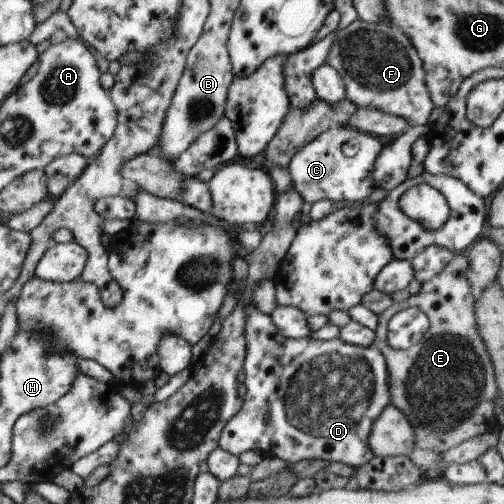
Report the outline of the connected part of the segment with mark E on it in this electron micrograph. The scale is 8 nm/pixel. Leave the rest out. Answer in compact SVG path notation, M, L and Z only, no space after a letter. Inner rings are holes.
M455 254L439 275L433 276L433 278L431 280L427 280L427 282L420 283L420 289L416 295L409 295L407 299L398 303L392 301L392 303L383 310L383 312L380 312L377 315L377 328L374 330L374 339L372 340L371 345L381 353L381 356L384 356L384 360L387 362L389 401L395 408L399 408L401 412L408 417L413 429L416 430L415 446L418 449L435 451L437 453L445 452L445 450L449 450L449 448L456 447L458 444L463 443L464 440L472 439L474 436L484 434L484 432L487 432L487 424L489 424L489 422L493 422L493 402L491 402L491 400L493 400L495 396L499 398L499 390L495 388L495 382L493 382L493 368L491 368L492 359L488 354L487 346L484 344L484 341L481 340L480 331L477 328L476 316L473 316L473 296L469 294L469 282L465 282L465 278L463 278L467 272L468 266L465 256ZM409 307L417 307L418 309L421 309L421 312L423 312L423 314L427 316L427 320L429 320L429 328L427 328L427 332L423 334L423 338L421 338L417 344L413 344L413 346L409 346L409 348L406 349L395 350L387 344L385 338L385 321L390 316L397 314L401 309Z

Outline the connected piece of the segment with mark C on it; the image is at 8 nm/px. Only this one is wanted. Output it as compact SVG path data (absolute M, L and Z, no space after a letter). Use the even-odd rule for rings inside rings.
M351 125L334 126L301 148L290 163L291 176L297 192L310 205L321 200L333 202L357 202L365 200L374 189L371 180L373 164L381 151L381 142L376 136L359 132Z

